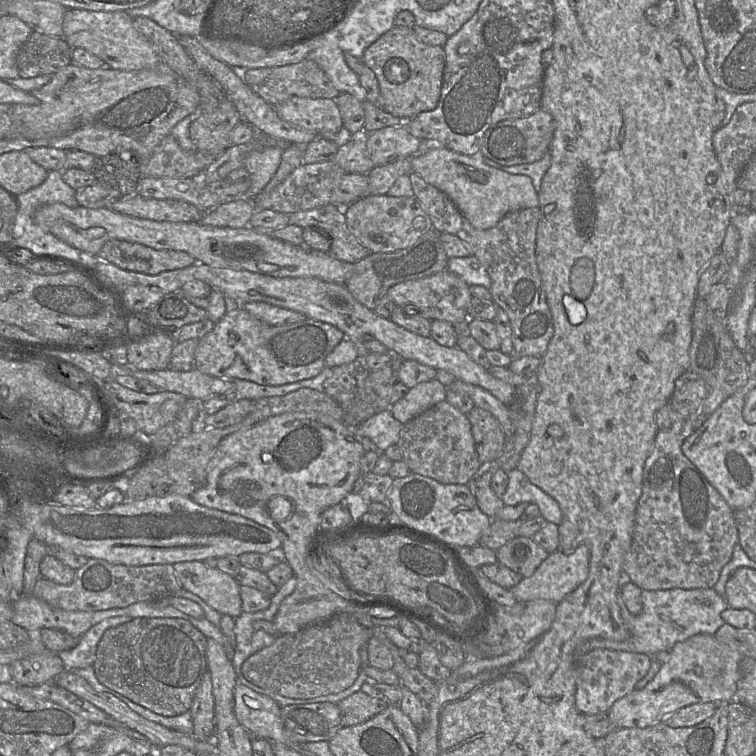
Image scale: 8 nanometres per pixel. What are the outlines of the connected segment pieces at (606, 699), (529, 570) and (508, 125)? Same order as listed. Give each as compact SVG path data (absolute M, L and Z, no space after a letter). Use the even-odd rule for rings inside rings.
M595 648L578 654L575 663L576 693L575 706L583 715L607 713L618 699L635 689L636 683L648 672L652 657L606 648Z
M516 536L497 551L497 562L521 574L531 576L549 553L539 546L532 537Z
M538 109L528 117L500 121L492 125L482 139L482 154L503 166L528 164L539 161L547 152L555 130L555 120L550 113Z

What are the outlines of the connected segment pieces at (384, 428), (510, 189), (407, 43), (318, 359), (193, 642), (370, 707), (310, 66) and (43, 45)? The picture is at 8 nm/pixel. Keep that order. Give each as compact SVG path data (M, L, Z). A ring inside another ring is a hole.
M390 410L377 413L353 429L358 437L368 437L385 451L389 446L398 444L399 433L403 424L395 419Z
M430 145L412 157L411 166L412 172L442 191L469 223L480 230L496 226L510 212L539 207L538 192L529 176L490 167L476 156Z
M394 25L366 48L363 63L375 74L380 88L379 107L400 118L403 122L412 119L421 112L434 110L441 97L445 51L443 46L432 46L422 42L411 27Z
M240 306L227 312L212 331L199 339L195 369L218 378L280 386L317 376L326 367L327 356L345 337L335 326L314 319L270 325Z
M132 618L107 629L93 663L97 679L132 702L163 716L189 711L204 674L208 671L207 638L181 618Z
M357 691L338 703L342 727L366 722L388 707L387 701L373 698L363 691Z
M307 58L284 66L246 69L241 75L249 87L273 107L293 96L335 99L340 94L324 70Z
M33 31L17 55L17 67L22 78L54 75L72 63L72 47L63 37Z

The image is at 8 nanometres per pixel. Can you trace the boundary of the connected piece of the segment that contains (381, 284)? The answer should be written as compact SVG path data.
M431 229L414 244L391 253L370 253L353 263L352 274L346 287L362 305L374 310L388 290L401 282L417 280L447 269L448 257L440 240L441 232Z

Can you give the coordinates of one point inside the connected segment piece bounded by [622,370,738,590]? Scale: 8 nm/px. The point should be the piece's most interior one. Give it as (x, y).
(684, 532)

